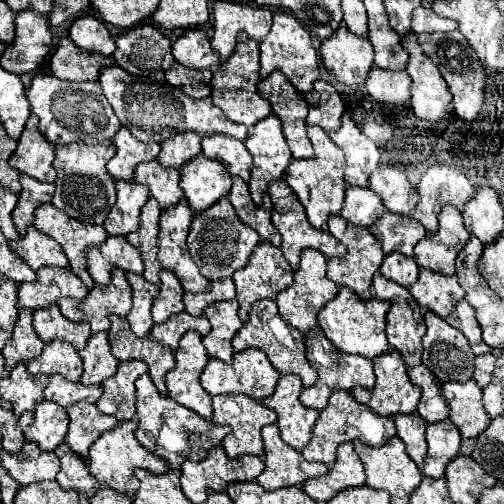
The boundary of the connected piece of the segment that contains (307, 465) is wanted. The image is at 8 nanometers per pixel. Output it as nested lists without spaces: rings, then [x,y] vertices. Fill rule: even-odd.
[[[278,426],[262,428],[264,440],[264,472],[256,482],[266,490],[278,490],[284,486],[300,486],[310,476],[322,476],[328,466],[322,462],[308,462],[298,450],[288,446],[278,432]]]

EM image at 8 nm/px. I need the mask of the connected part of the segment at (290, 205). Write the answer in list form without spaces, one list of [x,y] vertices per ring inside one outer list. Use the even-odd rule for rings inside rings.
[[[274,180],[270,186],[268,186],[268,194],[272,198],[272,224],[276,226],[276,230],[282,234],[282,254],[284,258],[288,260],[288,264],[292,266],[292,270],[298,268],[300,264],[300,254],[304,248],[314,248],[318,252],[322,252],[326,258],[332,258],[332,256],[342,256],[346,252],[346,248],[336,242],[334,236],[330,236],[330,232],[324,232],[324,230],[316,230],[312,228],[312,224],[308,222],[306,218],[306,212],[304,212],[304,206],[300,204],[300,200],[296,198],[296,194],[292,192],[292,188],[286,184],[286,180]]]

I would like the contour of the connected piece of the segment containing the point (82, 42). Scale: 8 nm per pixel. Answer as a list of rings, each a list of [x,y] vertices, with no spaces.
[[[88,14],[80,16],[72,22],[70,38],[82,50],[98,52],[98,54],[104,54],[104,56],[110,56],[116,48],[116,44],[112,40],[108,28],[104,26],[104,22],[100,22],[94,16],[88,16]]]

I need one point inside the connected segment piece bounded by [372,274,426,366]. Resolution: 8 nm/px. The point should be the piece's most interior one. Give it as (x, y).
(404, 326)

